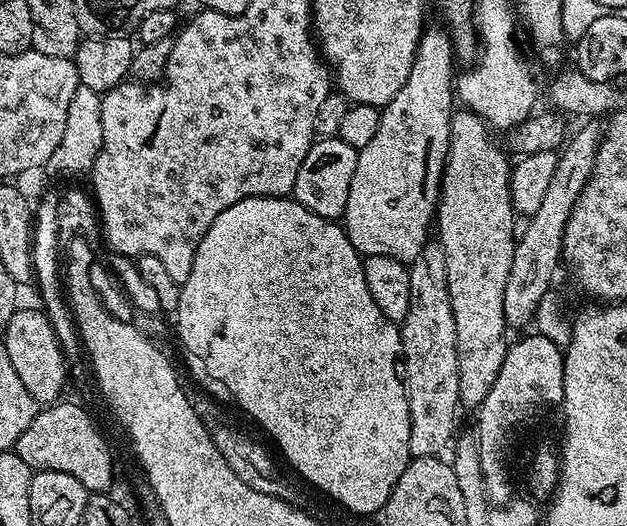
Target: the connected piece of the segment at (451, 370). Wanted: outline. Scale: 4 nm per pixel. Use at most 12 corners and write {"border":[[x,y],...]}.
{"border":[[437,240],[410,263],[412,458],[456,441],[457,324]]}

